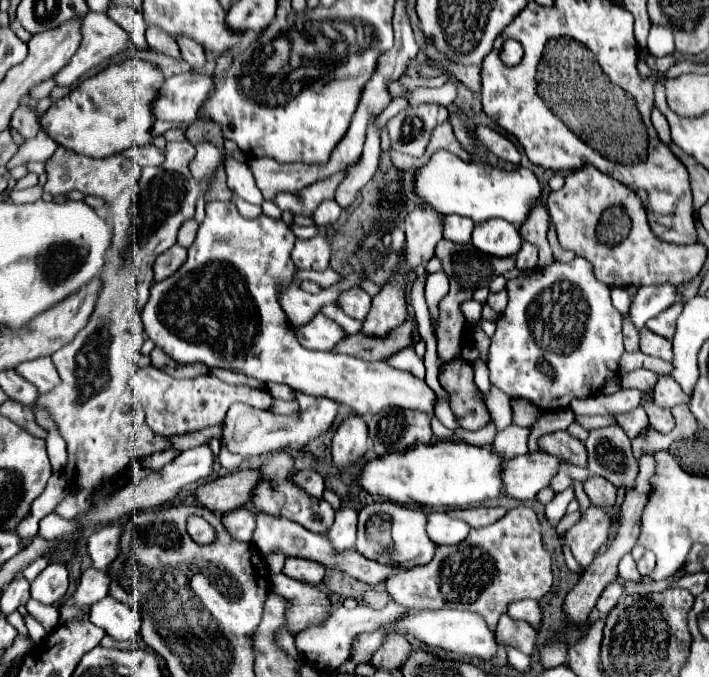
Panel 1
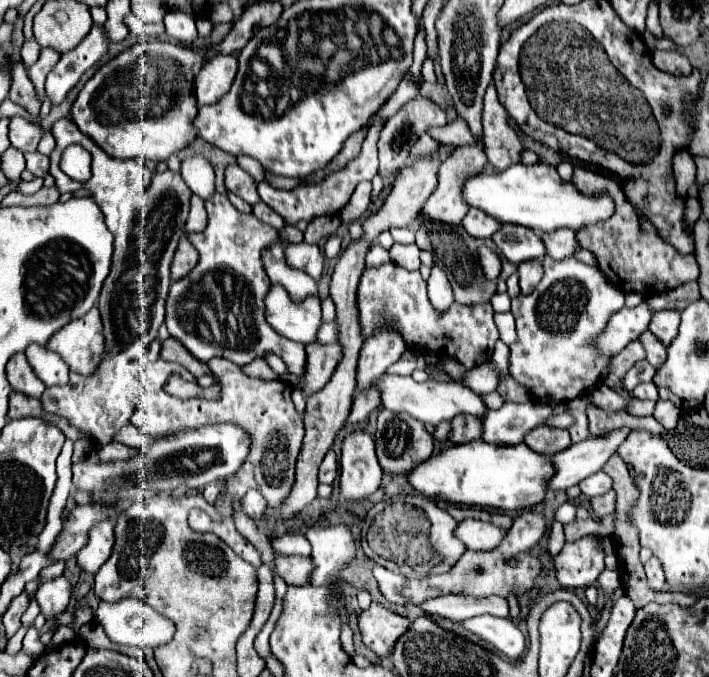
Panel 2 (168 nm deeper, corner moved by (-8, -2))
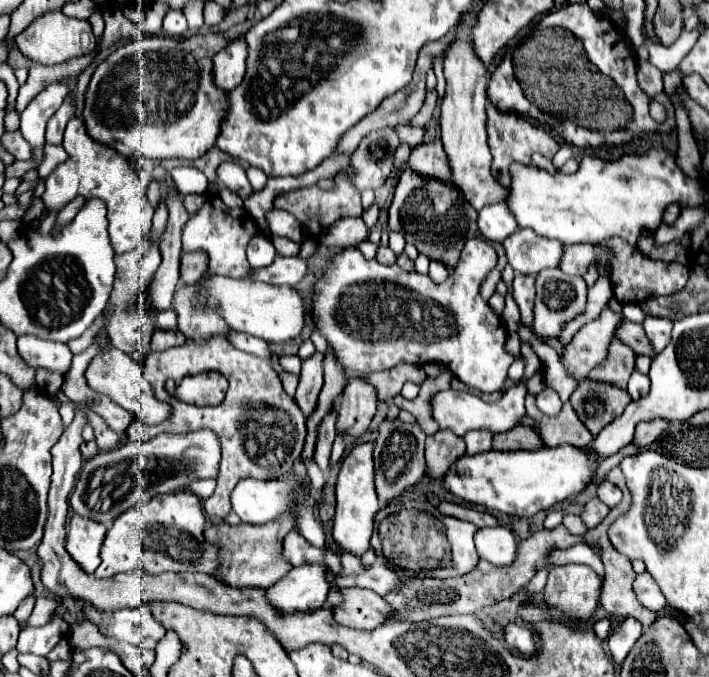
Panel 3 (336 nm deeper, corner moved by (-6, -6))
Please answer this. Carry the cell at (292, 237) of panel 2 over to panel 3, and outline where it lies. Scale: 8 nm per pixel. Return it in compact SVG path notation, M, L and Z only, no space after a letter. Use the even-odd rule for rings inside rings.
M271 236L271 242L273 242L273 246L277 248L277 254L281 254L281 256L297 256L299 250L301 250L301 246L299 246L297 242L289 240L289 238Z

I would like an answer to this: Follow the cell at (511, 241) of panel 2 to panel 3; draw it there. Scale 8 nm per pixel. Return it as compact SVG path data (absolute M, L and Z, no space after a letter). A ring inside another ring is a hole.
M521 228L503 240L509 266L517 274L537 274L543 268L559 264L563 254L563 244L559 240L549 240L537 236L531 228Z

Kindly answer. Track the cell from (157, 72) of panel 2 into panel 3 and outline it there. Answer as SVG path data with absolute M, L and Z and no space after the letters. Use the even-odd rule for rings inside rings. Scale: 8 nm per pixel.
M251 20L231 28L227 38L223 34L197 34L183 40L151 36L117 48L97 66L85 92L87 134L129 160L137 156L201 158L215 144L227 108L227 94L211 82L213 54L223 50L229 40L243 36L249 26L253 26Z

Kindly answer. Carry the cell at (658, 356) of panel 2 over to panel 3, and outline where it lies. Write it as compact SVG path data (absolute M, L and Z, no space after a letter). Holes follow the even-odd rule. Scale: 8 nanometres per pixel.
M623 322L617 330L617 338L627 344L635 354L643 354L643 356L649 356L653 358L655 352L651 350L651 344L647 342L647 336L645 336L645 330L641 324L635 324L635 322Z

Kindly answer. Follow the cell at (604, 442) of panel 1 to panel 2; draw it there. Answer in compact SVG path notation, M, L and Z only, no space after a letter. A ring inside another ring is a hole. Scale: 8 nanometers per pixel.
M589 404L589 408L587 408L587 416L589 416L589 430L593 436L605 434L605 430L613 430L617 426L631 426L631 424L635 426L639 422L633 416L629 416L625 410L611 412L611 410L593 406L593 404Z

